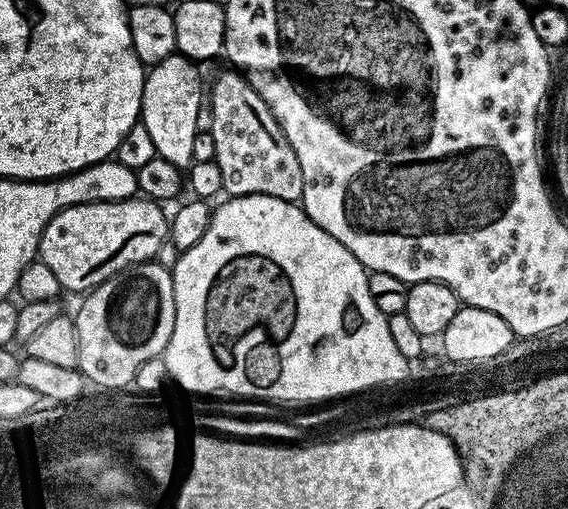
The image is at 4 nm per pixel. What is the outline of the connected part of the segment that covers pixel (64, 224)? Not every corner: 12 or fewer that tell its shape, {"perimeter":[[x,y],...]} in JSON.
{"perimeter":[[147,196],[65,208],[38,257],[90,292],[169,238]]}

